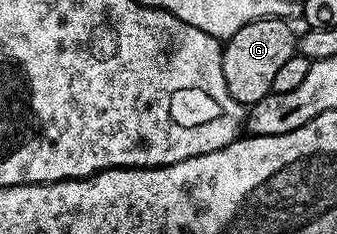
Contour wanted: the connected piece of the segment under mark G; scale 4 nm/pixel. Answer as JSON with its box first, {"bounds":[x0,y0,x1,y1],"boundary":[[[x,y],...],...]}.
{"bounds":[223,19,298,107],"boundary":[[[260,19],[256,23],[248,23],[248,27],[240,27],[240,31],[223,44],[224,83],[228,83],[228,91],[236,103],[249,107],[271,93],[272,82],[276,80],[280,67],[296,55],[298,37],[294,28],[288,21]]]}

